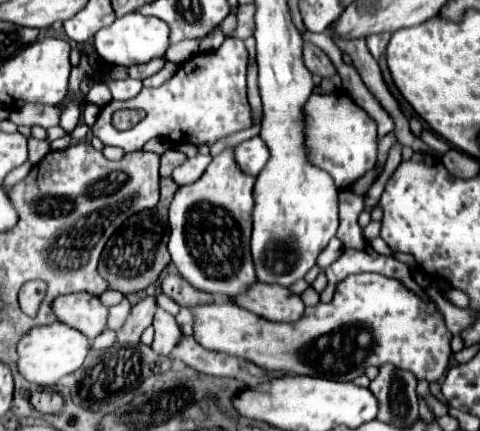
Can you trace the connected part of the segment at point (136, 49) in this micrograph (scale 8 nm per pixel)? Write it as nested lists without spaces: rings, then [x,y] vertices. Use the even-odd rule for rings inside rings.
[[[134,12],[134,14],[126,14],[122,18],[116,18],[116,22],[112,26],[96,32],[94,46],[108,64],[118,64],[118,66],[144,64],[144,62],[150,62],[152,58],[164,58],[164,54],[170,46],[170,28],[164,20],[142,16],[142,14]]]

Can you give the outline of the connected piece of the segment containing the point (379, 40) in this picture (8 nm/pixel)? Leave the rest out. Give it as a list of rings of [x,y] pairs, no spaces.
[[[384,32],[384,34],[374,34],[374,36],[368,36],[368,38],[366,38],[368,50],[370,50],[370,54],[372,54],[376,60],[384,56],[386,46],[388,46],[388,42],[390,42],[390,36],[392,36],[392,34]]]

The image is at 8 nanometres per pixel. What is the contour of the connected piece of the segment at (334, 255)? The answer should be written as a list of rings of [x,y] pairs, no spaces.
[[[333,237],[328,246],[320,253],[317,258],[317,265],[326,269],[332,262],[336,261],[342,253],[342,243],[337,237]]]

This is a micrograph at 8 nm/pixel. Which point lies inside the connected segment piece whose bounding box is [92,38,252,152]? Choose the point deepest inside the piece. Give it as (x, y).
(205, 100)

